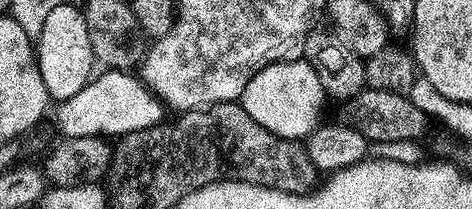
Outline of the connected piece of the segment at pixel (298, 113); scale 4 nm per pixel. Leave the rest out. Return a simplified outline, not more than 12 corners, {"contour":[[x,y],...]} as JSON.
{"contour":[[304,58],[268,65],[240,97],[275,135],[305,139],[326,95]]}

